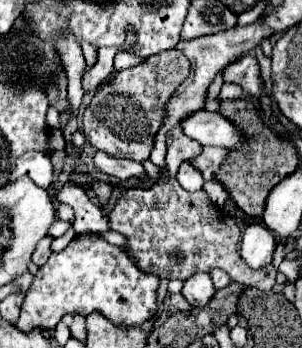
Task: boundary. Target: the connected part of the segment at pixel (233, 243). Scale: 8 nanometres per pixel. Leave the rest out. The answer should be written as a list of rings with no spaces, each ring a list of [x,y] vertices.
[[[164,174],[164,178],[152,188],[126,190],[124,196],[116,202],[114,210],[108,214],[108,218],[110,230],[116,230],[128,238],[128,246],[138,260],[138,268],[152,272],[160,278],[186,280],[198,272],[210,272],[214,268],[220,268],[228,272],[234,282],[256,286],[264,292],[272,290],[276,282],[278,270],[272,264],[260,270],[252,270],[246,268],[244,260],[240,260],[238,251],[241,229],[234,222],[234,218],[208,204],[204,190],[188,192],[170,174]]]

